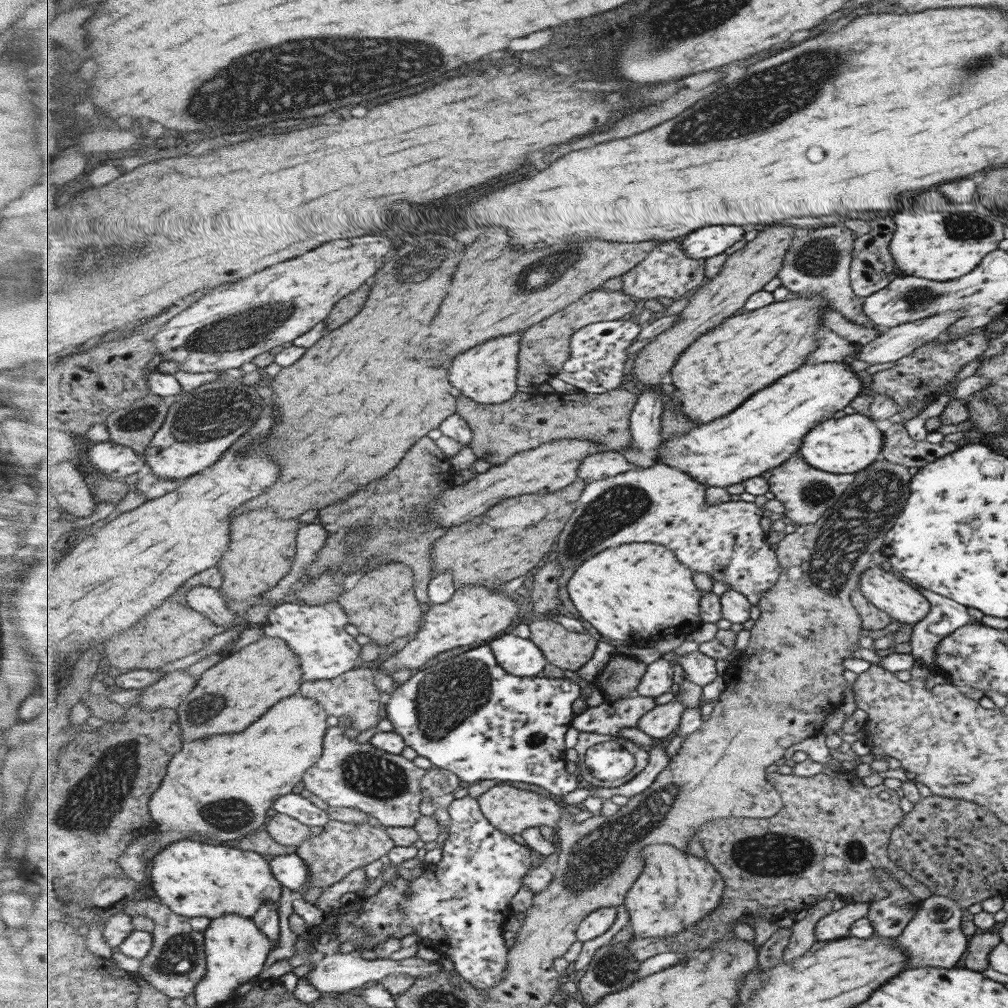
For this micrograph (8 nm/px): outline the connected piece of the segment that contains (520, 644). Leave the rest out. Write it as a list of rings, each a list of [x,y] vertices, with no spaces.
[[[505,634],[489,643],[495,658],[509,674],[518,677],[535,677],[547,666],[544,651],[531,638],[525,639],[515,634]]]

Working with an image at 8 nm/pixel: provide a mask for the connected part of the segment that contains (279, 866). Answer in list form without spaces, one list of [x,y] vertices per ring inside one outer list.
[[[297,853],[285,854],[285,856],[270,858],[270,861],[273,874],[281,881],[281,884],[295,891],[294,897],[300,898],[300,894],[307,894],[307,890],[311,888],[308,884],[310,867],[301,856]]]

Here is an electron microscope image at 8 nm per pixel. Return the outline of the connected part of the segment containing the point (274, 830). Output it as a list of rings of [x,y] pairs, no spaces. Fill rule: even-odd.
[[[275,814],[266,829],[278,844],[297,848],[313,837],[311,826],[287,814]]]

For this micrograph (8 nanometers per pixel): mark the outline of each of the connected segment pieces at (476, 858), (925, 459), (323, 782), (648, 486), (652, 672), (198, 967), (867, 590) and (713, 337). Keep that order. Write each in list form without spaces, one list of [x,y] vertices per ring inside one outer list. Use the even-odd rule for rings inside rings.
[[[465,795],[462,798],[454,799],[449,806],[447,807],[447,813],[449,815],[450,826],[448,826],[449,830],[451,830],[450,838],[445,840],[443,850],[443,858],[436,865],[428,866],[423,874],[415,879],[413,882],[407,882],[407,880],[403,880],[399,876],[399,878],[393,880],[392,882],[387,882],[385,886],[382,886],[380,890],[367,900],[357,898],[351,904],[344,906],[343,908],[337,908],[335,910],[331,910],[325,914],[325,918],[323,918],[323,922],[321,924],[317,924],[317,926],[308,927],[309,936],[311,937],[311,942],[316,940],[319,936],[324,936],[327,932],[332,932],[332,934],[336,934],[338,938],[344,943],[345,941],[352,941],[358,946],[359,952],[365,949],[373,949],[375,950],[375,941],[384,942],[387,937],[395,937],[397,939],[405,938],[405,936],[409,936],[409,934],[418,935],[422,941],[421,946],[429,947],[437,951],[439,954],[446,956],[453,962],[454,970],[459,971],[459,975],[461,977],[467,979],[471,985],[475,985],[475,987],[480,989],[485,988],[495,988],[495,986],[499,986],[503,980],[505,980],[505,972],[507,972],[507,968],[509,968],[509,949],[507,948],[507,940],[505,940],[505,936],[503,936],[505,930],[505,924],[514,914],[512,910],[512,900],[516,897],[517,892],[524,887],[524,879],[529,875],[530,869],[535,866],[538,862],[538,856],[536,856],[535,852],[532,851],[527,846],[521,846],[519,842],[515,842],[511,835],[507,835],[504,831],[498,830],[495,826],[493,826],[492,822],[489,821],[485,816],[484,812],[480,808],[480,802],[477,798],[473,796]],[[363,930],[369,930],[373,932],[373,936],[363,934]]]
[[[903,422],[891,423],[882,434],[880,459],[907,469],[922,468],[947,454],[956,452],[959,447],[959,444],[954,442],[929,443],[925,439],[912,440],[907,435]]]
[[[333,726],[328,728],[328,734],[325,736],[324,742],[324,753],[317,764],[308,770],[307,773],[304,774],[303,783],[304,788],[311,792],[311,794],[316,795],[321,800],[329,805],[329,807],[337,807],[337,808],[357,808],[358,810],[363,810],[367,812],[367,815],[371,815],[377,820],[380,821],[380,825],[383,825],[387,828],[391,827],[415,827],[417,825],[417,821],[419,821],[423,817],[423,812],[421,812],[421,804],[423,804],[423,800],[425,800],[425,795],[423,794],[423,789],[421,789],[421,780],[423,780],[424,776],[428,773],[428,769],[419,768],[419,766],[415,766],[412,760],[407,760],[407,758],[403,758],[403,756],[399,754],[391,754],[389,752],[385,752],[385,750],[381,750],[381,748],[377,748],[377,746],[373,746],[370,741],[365,743],[359,743],[355,741],[355,738],[347,738],[347,732],[350,731],[344,730],[339,726]]]
[[[662,462],[647,469],[631,470],[592,482],[583,489],[581,498],[577,501],[577,510],[561,531],[560,540],[554,547],[554,551],[557,552],[556,560],[559,560],[563,570],[571,570],[579,568],[599,552],[613,546],[631,542],[657,542],[673,550],[680,561],[690,567],[695,574],[706,574],[713,582],[729,584],[731,590],[744,594],[752,606],[758,606],[762,594],[772,589],[784,572],[776,550],[767,543],[767,534],[761,528],[761,518],[767,512],[759,508],[758,504],[743,500],[709,505],[705,500],[707,489],[706,484],[697,482],[685,471]]]
[[[658,657],[655,661],[647,666],[647,672],[640,682],[636,694],[651,698],[659,698],[667,692],[671,692],[673,682],[673,664],[671,662]]]
[[[133,898],[126,902],[122,912],[128,915],[148,915],[157,926],[153,930],[153,950],[141,958],[139,973],[155,988],[165,993],[169,998],[185,998],[194,995],[195,987],[207,977],[207,960],[205,960],[205,938],[203,932],[191,927],[191,918],[177,914],[169,905],[154,902],[150,899]]]
[[[873,564],[861,574],[859,592],[899,623],[914,625],[929,612],[930,605],[919,591],[878,565]]]
[[[796,296],[793,300],[783,300],[783,302],[776,300],[769,306],[733,315],[713,331],[707,333],[705,337],[695,341],[688,350],[685,350],[671,372],[672,381],[676,387],[675,398],[678,402],[681,398],[679,403],[683,412],[689,416],[689,420],[704,425],[727,416],[739,409],[756,393],[775,385],[787,374],[801,369],[806,356],[814,350],[816,331],[823,328],[823,324],[818,318],[819,311],[823,309],[823,306],[827,307],[829,304],[824,302],[821,296],[811,296],[811,298]]]

